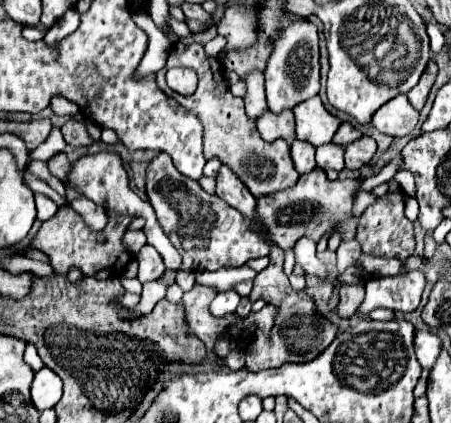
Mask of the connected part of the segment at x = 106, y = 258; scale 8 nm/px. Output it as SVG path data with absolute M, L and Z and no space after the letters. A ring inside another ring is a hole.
M66 205L66 207L60 207L54 217L50 217L48 221L42 223L42 227L38 229L36 237L30 241L28 247L48 255L50 265L56 273L68 273L70 267L78 267L84 275L94 275L94 277L96 275L112 277L112 275L116 275L116 271L120 275L122 269L126 267L126 263L130 261L130 253L124 247L122 237L128 231L132 219L134 217L108 211L108 225L102 231L94 233L84 223L84 219L72 207ZM116 263L118 263L118 269L116 269Z

